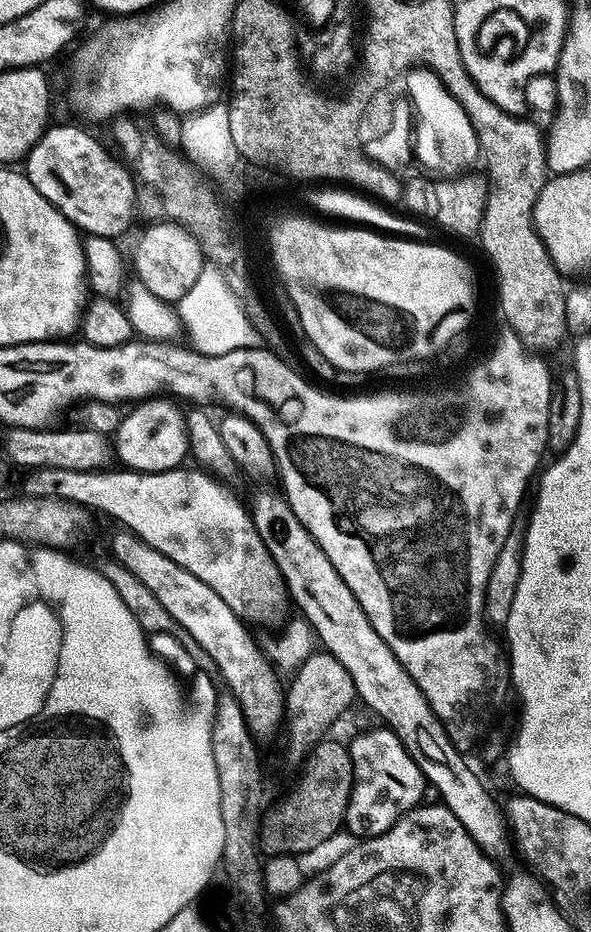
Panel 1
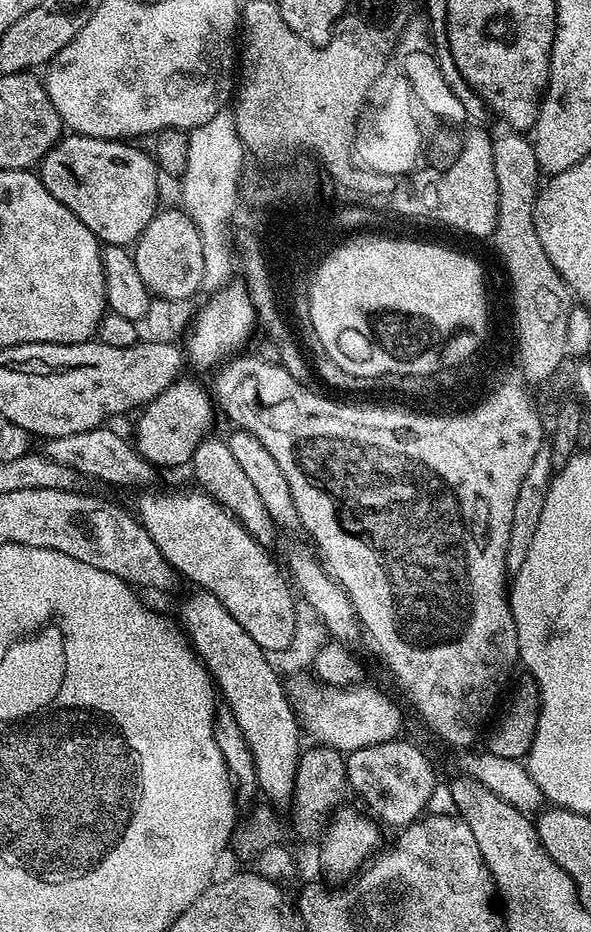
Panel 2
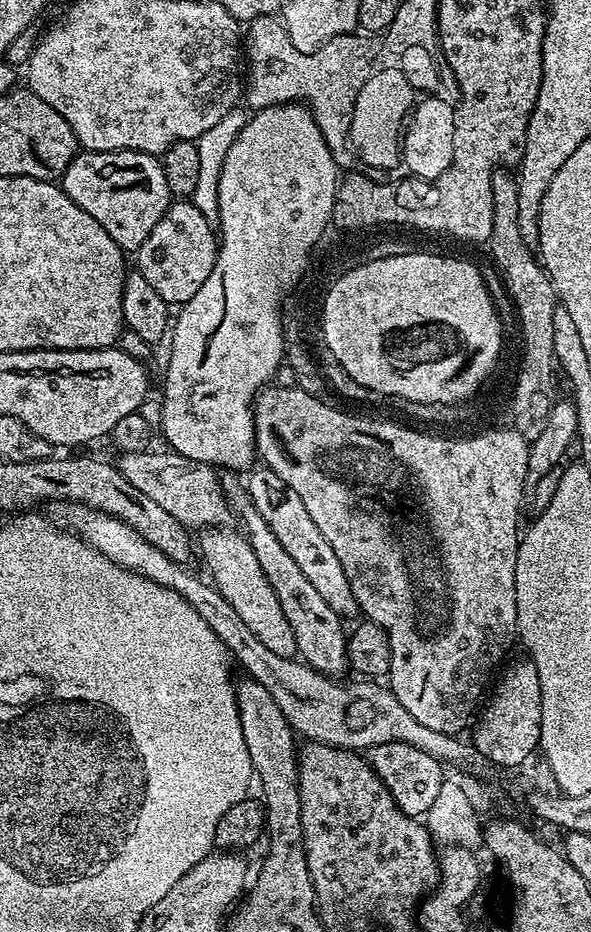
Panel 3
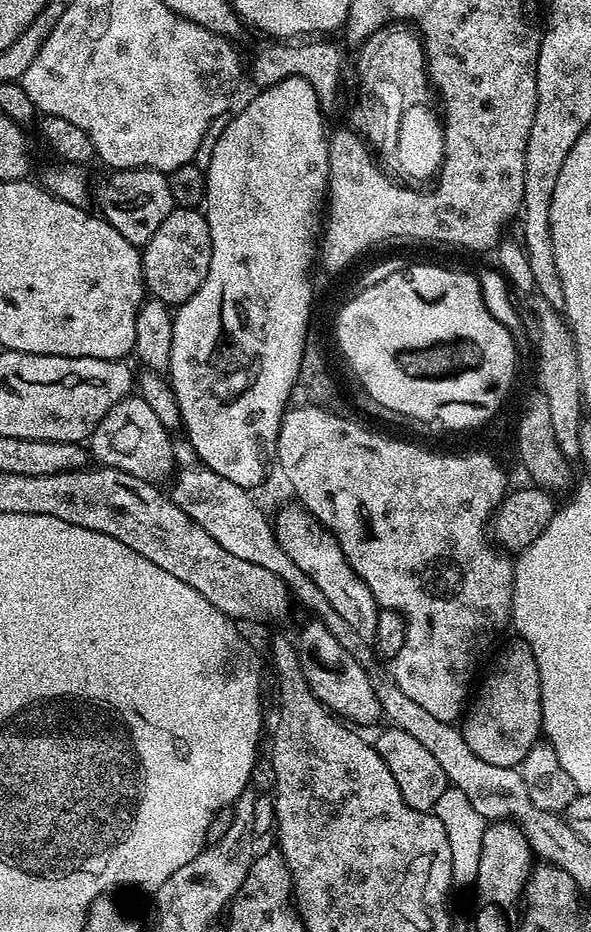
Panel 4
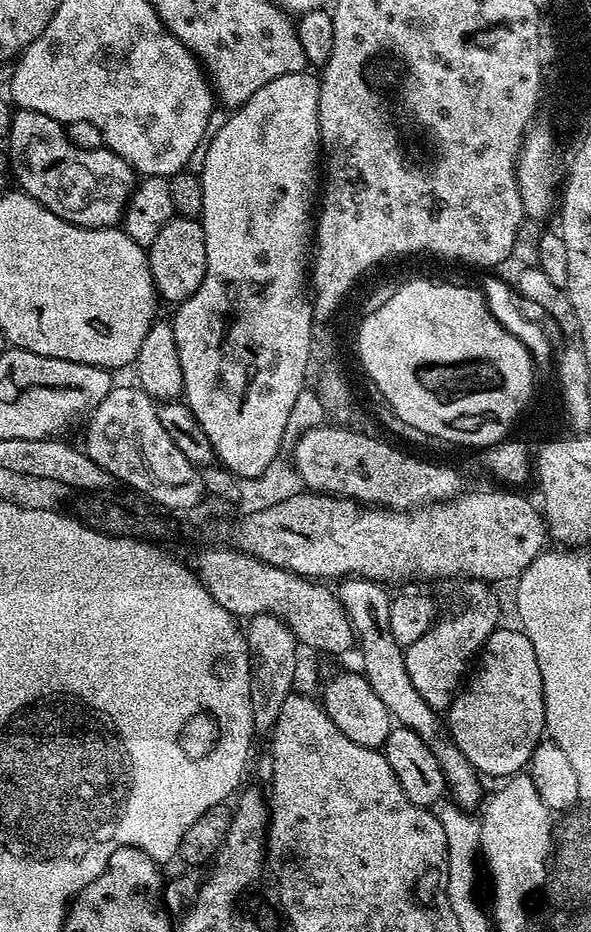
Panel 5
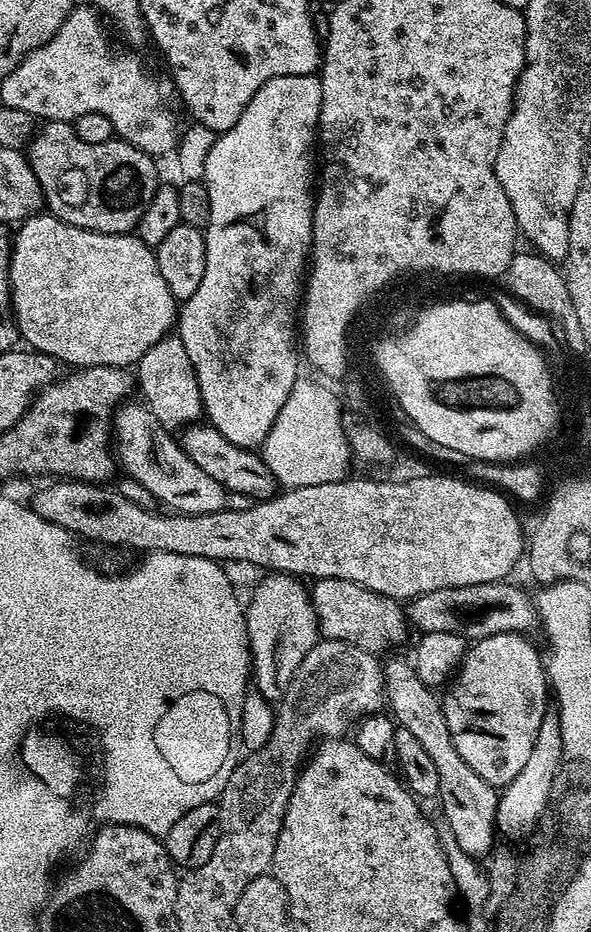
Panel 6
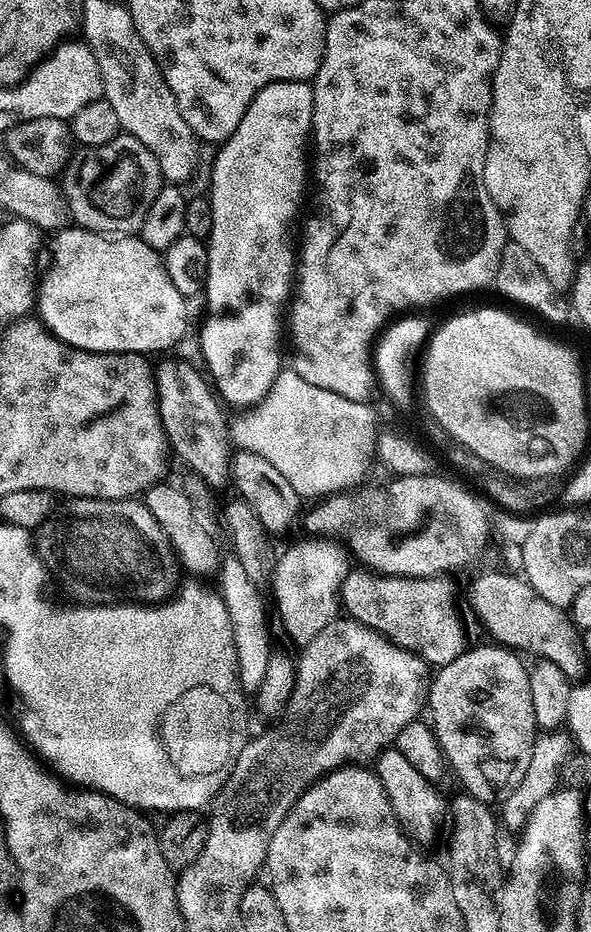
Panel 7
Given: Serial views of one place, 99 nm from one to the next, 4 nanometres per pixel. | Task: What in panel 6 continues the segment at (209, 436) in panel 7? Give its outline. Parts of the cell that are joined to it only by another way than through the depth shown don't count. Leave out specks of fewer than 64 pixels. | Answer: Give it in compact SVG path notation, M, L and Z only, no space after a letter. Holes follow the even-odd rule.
M178 334L164 336L134 366L134 380L138 385L138 392L142 397L143 403L147 405L154 418L169 430L183 430L187 426L197 423L204 416L204 403L202 402L202 390L198 390L198 374L194 374L194 366L190 366L190 358L186 354L186 346L182 346L182 338Z

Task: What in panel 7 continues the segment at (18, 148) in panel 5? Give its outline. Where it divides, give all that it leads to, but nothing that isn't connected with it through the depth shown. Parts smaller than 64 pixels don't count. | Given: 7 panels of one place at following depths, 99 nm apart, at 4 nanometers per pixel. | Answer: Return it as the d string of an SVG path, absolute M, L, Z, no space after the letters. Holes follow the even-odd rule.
M121 134L106 142L106 146L73 151L58 183L73 225L118 237L139 233L146 210L158 198L162 177L158 158L138 138Z

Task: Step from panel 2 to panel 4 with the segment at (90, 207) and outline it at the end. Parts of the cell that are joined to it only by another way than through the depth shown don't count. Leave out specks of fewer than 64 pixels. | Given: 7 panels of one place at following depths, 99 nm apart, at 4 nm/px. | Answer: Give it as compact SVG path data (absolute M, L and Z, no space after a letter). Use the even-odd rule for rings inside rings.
M122 168L113 171L100 185L95 185L94 200L100 203L99 215L126 242L142 246L150 238L154 238L154 230L166 222L174 207L170 194L170 182L163 172L156 172L152 168Z

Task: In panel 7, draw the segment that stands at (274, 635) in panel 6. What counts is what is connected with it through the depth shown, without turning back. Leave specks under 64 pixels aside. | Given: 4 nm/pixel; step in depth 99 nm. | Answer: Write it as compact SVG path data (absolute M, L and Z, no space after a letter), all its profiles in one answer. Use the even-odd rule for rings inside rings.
M330 538L306 539L277 557L270 581L280 624L297 646L310 643L330 621L337 619L341 584L352 568L349 553L341 543Z

